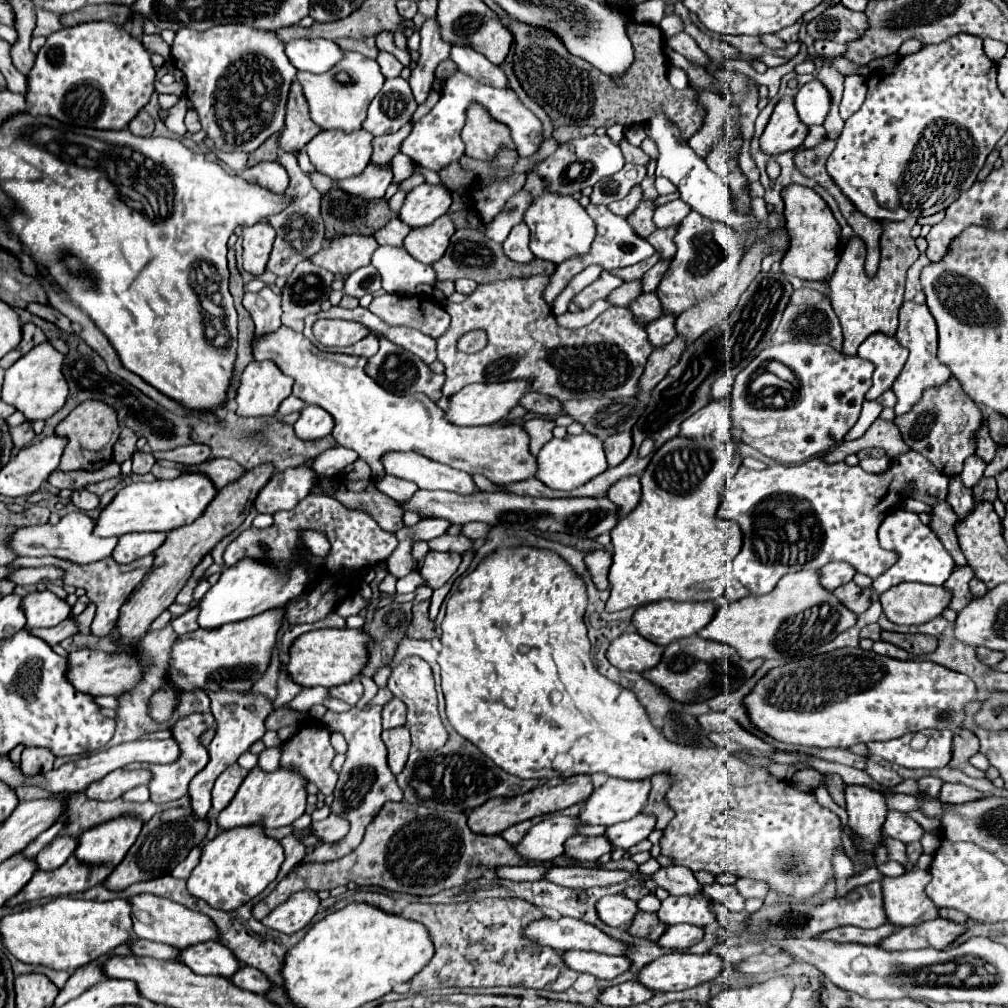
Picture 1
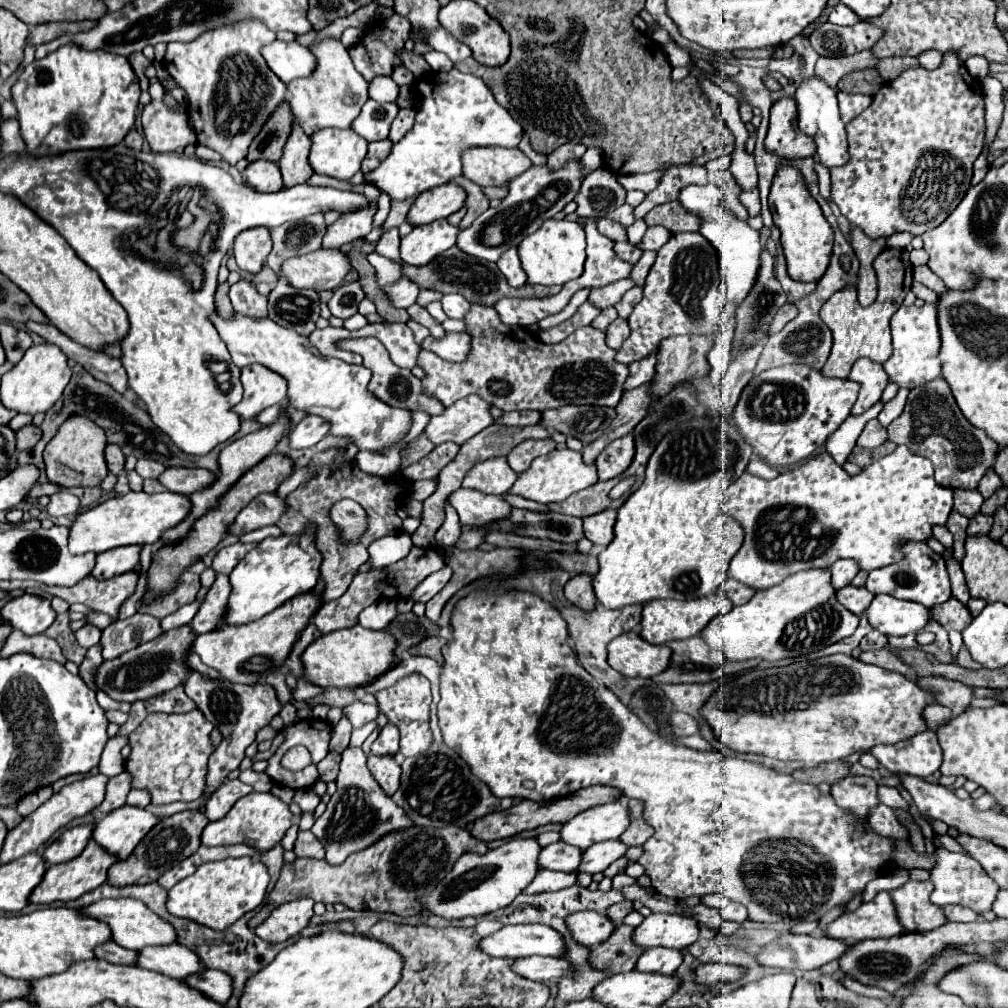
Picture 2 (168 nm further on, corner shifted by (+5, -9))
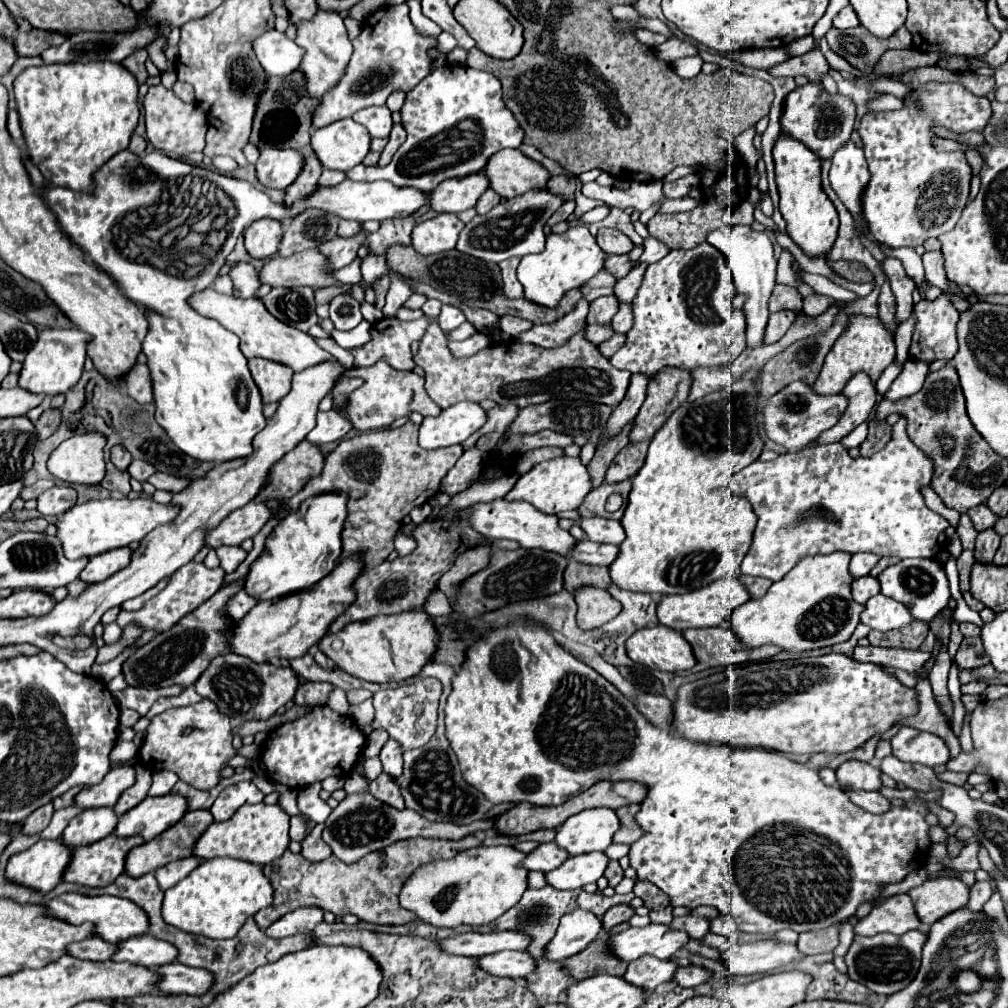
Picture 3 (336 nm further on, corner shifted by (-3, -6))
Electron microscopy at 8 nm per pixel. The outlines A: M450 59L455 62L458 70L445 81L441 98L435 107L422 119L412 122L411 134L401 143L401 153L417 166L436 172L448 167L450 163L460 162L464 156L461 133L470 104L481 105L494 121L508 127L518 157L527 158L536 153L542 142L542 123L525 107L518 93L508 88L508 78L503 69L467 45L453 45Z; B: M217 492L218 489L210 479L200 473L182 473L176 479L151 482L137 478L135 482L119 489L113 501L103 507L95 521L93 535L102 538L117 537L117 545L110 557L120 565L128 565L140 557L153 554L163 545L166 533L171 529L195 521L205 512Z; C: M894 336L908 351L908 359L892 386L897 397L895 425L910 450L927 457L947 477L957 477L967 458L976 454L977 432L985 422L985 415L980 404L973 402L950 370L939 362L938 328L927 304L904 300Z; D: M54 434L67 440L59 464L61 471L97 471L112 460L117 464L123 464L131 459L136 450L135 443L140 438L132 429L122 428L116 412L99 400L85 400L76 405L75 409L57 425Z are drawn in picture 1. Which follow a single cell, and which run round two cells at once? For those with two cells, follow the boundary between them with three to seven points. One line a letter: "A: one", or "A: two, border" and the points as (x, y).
A: two, border (458, 70), (470, 74), (480, 82), (507, 88)
B: two, border (165, 534), (160, 531), (135, 531), (125, 533), (118, 538)
C: two, border (952, 376), (943, 384), (927, 387), (910, 409), (897, 416)
D: two, border (122, 428), (119, 431), (118, 439), (112, 447), (112, 459)

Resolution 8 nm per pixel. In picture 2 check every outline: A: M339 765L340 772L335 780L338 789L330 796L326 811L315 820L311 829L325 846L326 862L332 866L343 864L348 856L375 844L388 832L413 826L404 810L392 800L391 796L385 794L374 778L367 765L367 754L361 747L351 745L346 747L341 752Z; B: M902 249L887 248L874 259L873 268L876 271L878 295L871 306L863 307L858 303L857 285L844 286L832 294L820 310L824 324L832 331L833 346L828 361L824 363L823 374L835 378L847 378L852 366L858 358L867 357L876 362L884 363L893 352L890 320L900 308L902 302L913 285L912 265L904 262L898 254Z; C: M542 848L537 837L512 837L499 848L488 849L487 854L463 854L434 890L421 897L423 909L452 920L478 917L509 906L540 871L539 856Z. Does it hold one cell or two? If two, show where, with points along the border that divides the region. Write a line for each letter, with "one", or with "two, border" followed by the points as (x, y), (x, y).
A: one
B: one
C: one

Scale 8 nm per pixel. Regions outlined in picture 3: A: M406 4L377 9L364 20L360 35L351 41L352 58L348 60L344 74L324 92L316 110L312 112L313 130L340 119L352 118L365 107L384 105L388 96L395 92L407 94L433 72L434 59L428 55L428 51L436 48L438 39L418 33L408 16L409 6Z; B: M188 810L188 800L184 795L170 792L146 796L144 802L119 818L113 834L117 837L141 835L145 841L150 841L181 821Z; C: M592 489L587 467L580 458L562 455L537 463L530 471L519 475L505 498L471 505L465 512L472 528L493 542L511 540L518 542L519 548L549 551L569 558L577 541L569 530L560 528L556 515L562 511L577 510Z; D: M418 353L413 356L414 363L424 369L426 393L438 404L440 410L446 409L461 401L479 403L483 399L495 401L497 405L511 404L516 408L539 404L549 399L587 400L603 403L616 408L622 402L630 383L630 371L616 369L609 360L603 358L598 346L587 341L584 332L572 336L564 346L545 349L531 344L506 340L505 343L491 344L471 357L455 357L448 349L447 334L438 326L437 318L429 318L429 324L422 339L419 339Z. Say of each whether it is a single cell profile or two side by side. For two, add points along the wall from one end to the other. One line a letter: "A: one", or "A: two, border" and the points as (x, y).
A: one
B: one
C: two, border (504, 500), (526, 500), (543, 512), (555, 515)
D: one

